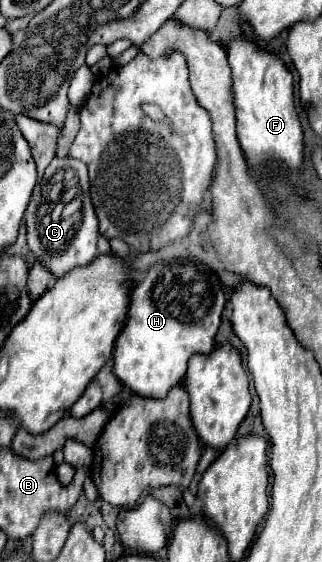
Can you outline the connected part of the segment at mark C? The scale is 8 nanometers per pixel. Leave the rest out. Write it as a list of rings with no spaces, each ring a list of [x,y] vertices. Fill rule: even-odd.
[[[55,157],[49,163],[43,181],[33,189],[29,207],[25,211],[25,225],[29,249],[55,279],[63,277],[75,267],[89,265],[97,257],[97,215],[89,197],[89,177],[85,163],[71,157]],[[59,205],[63,205],[61,211]]]

